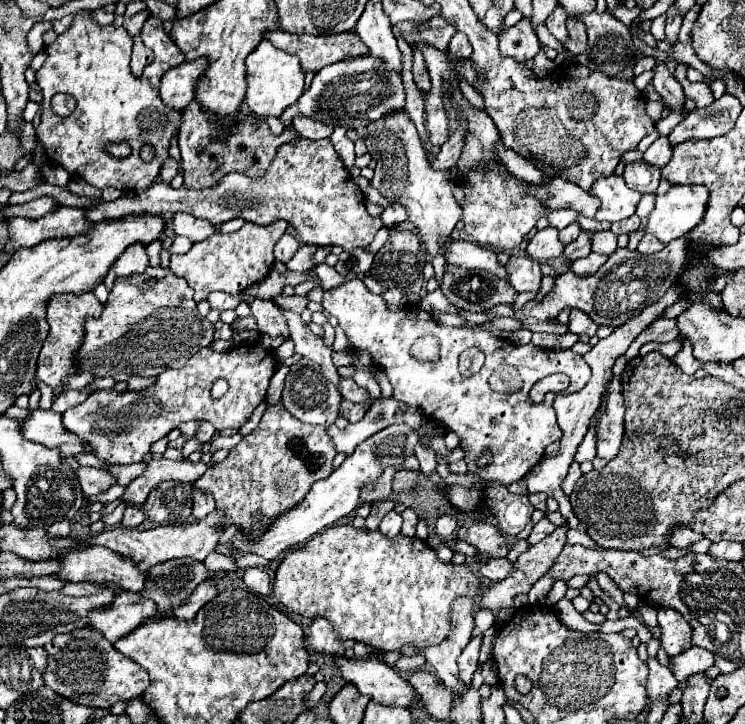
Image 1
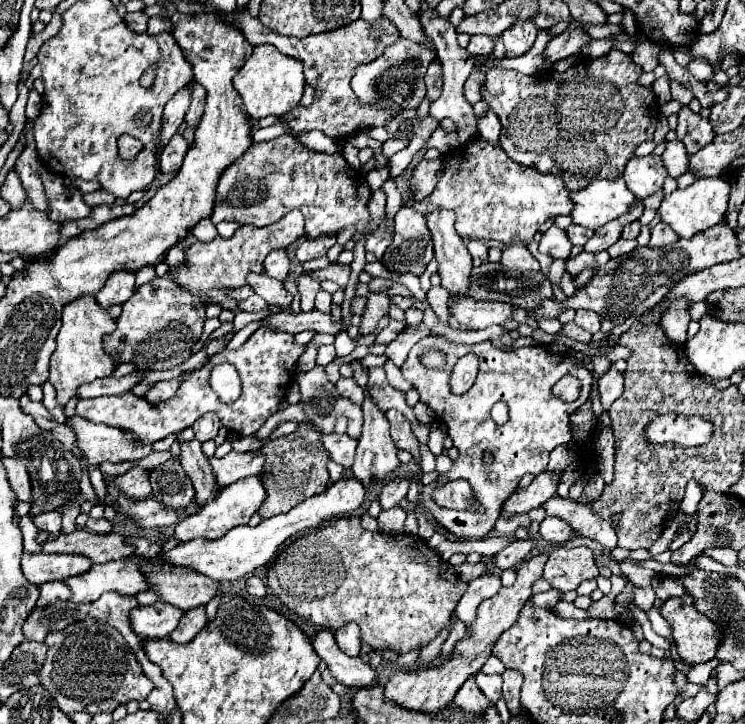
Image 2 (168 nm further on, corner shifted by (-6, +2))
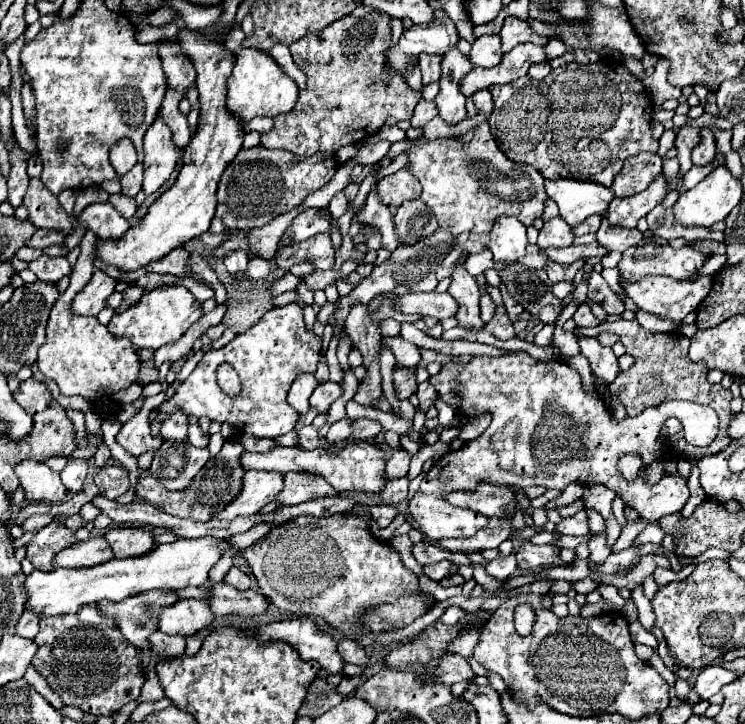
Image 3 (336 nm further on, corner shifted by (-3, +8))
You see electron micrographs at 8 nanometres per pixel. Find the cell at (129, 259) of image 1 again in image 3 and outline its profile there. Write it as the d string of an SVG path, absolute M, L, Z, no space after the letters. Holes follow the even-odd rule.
M96 270L92 280L74 298L72 312L82 314L82 316L96 316L106 306L106 300L114 292L114 286L116 286L114 278L110 278L108 274Z

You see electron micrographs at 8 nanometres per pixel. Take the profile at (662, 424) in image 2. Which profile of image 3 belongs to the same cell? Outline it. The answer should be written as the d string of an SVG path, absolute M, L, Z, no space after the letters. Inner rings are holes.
M522 350L506 352L498 358L476 356L476 360L470 360L470 362L450 362L450 370L448 370L448 364L442 364L442 370L430 376L428 382L436 388L440 398L456 410L456 414L466 416L468 420L474 420L484 412L492 414L492 424L478 438L464 442L458 450L448 452L430 468L430 472L424 476L420 484L420 490L410 500L412 518L416 520L424 536L434 542L442 538L468 538L488 524L486 516L476 514L469 509L454 507L445 500L446 494L452 490L476 490L476 486L480 484L504 484L504 486L514 486L514 488L524 488L524 490L534 484L542 484L546 488L558 488L558 490L564 490L570 482L604 484L612 488L614 492L620 492L624 502L632 506L640 514L640 518L644 518L646 522L658 522L662 516L676 514L682 510L682 506L686 504L690 496L686 480L680 478L680 474L664 474L664 478L658 484L650 486L642 480L642 470L640 470L640 476L634 482L626 482L616 468L616 460L628 452L640 454L644 460L644 466L652 464L654 460L660 460L662 444L658 442L658 434L660 434L662 424L668 418L678 418L682 422L684 436L687 442L694 446L708 446L718 434L718 414L710 406L690 404L690 402L680 402L680 400L664 402L660 406L644 410L636 418L624 418L618 422L606 410L604 402L598 398L596 392L588 394L582 390L580 374L574 368L570 368L558 358L552 358L546 362L534 360L528 352L522 352ZM558 414L570 416L570 426L564 426L564 422L556 420ZM450 458L454 462L454 470L456 470L454 474L458 474L458 478L454 480L450 480Z

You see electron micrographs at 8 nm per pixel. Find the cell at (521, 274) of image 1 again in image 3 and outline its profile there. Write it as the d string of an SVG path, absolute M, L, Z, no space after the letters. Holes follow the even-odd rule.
M500 218L490 232L488 248L494 254L494 262L512 264L526 256L526 226L518 218Z

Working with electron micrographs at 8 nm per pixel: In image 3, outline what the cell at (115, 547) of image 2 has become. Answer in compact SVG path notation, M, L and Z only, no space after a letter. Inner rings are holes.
M110 528L104 534L116 558L128 558L132 554L144 554L144 550L152 550L154 540L150 532L142 528Z

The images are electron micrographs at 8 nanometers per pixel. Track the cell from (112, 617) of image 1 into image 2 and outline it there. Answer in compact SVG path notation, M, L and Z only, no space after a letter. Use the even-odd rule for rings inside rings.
M157 602L153 606L135 608L131 612L131 626L145 638L165 638L177 628L181 616L181 608L175 608L167 602Z

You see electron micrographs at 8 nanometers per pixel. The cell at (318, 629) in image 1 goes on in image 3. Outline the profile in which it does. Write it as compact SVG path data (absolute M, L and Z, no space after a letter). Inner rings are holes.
M342 638L338 642L338 650L348 664L366 664L368 662L364 648L354 638Z

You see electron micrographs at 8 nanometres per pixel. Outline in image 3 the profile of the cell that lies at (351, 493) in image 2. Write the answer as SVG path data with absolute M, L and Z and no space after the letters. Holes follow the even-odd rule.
M200 536L200 538L178 538L172 544L156 544L154 550L132 556L132 558L112 558L110 562L102 562L90 568L56 568L52 572L34 570L24 588L30 598L26 608L40 616L56 616L56 614L76 614L80 606L96 604L104 598L120 602L128 596L142 594L148 590L178 590L186 586L202 586L208 582L208 572L220 560L228 538Z

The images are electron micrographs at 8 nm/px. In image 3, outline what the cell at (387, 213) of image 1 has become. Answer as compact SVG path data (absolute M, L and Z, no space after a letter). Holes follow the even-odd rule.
M488 122L470 128L464 136L418 142L410 148L408 168L420 180L422 200L434 212L438 226L454 236L460 232L490 234L502 216L516 216L530 226L542 216L548 200L544 176L528 164L506 158L490 134Z

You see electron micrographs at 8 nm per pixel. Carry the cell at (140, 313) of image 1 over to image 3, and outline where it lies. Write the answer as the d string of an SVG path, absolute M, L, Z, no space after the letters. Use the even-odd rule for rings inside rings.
M160 286L142 294L142 298L126 308L124 312L116 312L108 324L108 330L116 338L128 336L134 348L150 348L158 350L164 344L176 342L198 318L202 316L200 302L194 294L184 286Z

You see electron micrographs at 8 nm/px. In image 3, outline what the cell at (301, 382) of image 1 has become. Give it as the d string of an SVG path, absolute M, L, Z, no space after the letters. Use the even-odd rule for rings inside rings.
M366 418L352 420L352 438L354 440L368 440L370 442L380 430L382 430L382 426L374 420L366 420Z

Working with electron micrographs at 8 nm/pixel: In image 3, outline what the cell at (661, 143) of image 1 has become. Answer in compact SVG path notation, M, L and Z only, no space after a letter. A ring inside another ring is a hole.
M684 126L684 128L680 128L680 132L676 134L674 148L676 148L676 158L678 158L678 162L680 162L680 176L684 176L684 174L692 168L690 152L692 152L692 146L696 146L696 142L700 140L698 132L700 132L698 126Z

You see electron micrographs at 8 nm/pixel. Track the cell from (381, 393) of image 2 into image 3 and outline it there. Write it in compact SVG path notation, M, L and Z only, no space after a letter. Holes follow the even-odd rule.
M394 368L394 390L396 390L396 398L404 400L410 394L416 392L416 378L414 378L414 370L406 370L406 368Z

